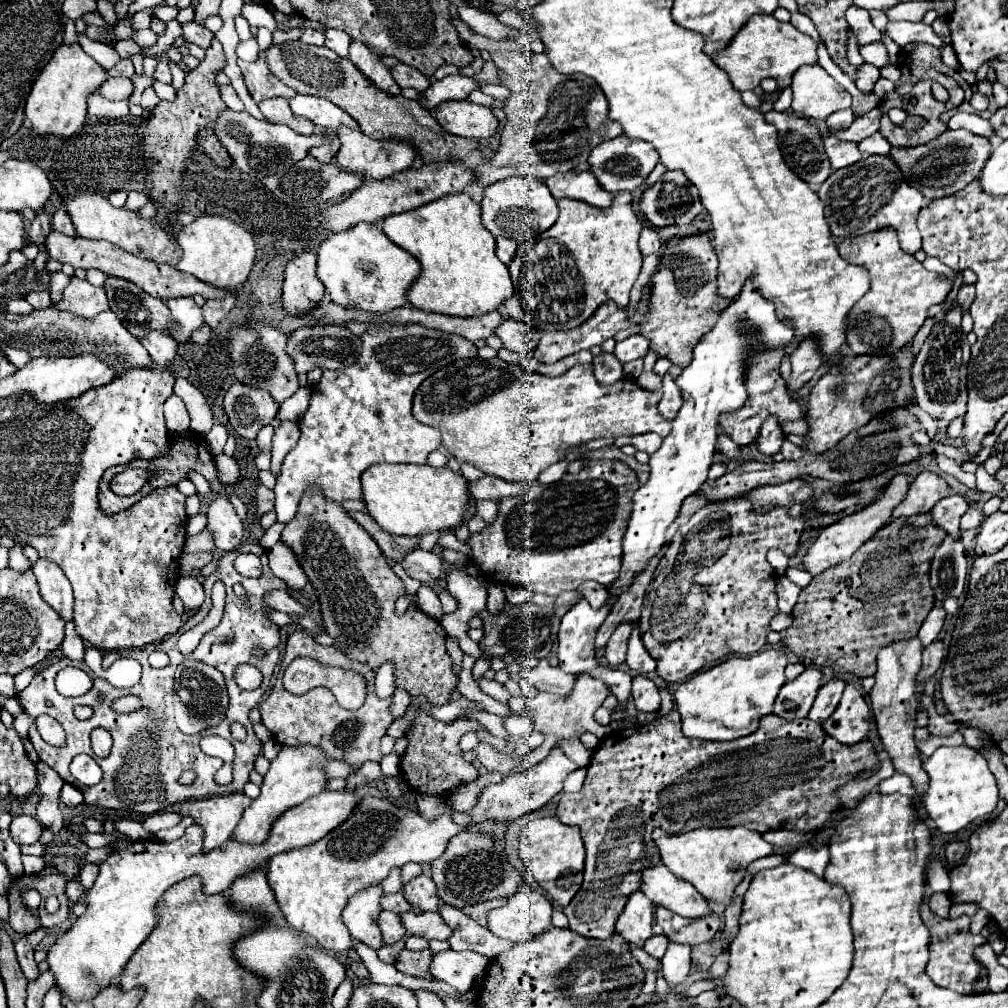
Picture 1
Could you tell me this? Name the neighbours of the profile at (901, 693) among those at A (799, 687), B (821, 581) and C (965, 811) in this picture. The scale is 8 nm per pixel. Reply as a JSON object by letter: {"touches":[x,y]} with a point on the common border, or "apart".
{"A":"apart","B":{"touches":[888,646]},"C":{"touches":[928,782]}}

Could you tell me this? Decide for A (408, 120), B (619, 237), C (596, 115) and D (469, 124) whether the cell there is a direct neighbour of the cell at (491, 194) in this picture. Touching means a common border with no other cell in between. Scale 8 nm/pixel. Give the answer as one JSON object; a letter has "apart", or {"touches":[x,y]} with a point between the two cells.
{"A":"apart","B":{"touches":[544,230]},"C":{"touches":[514,176]},"D":"apart"}

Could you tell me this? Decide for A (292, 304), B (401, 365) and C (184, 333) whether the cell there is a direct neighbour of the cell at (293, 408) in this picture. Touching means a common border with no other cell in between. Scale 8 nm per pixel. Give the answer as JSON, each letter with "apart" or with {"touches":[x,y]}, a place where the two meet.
{"A":"apart","B":{"touches":[308,404]},"C":"apart"}

